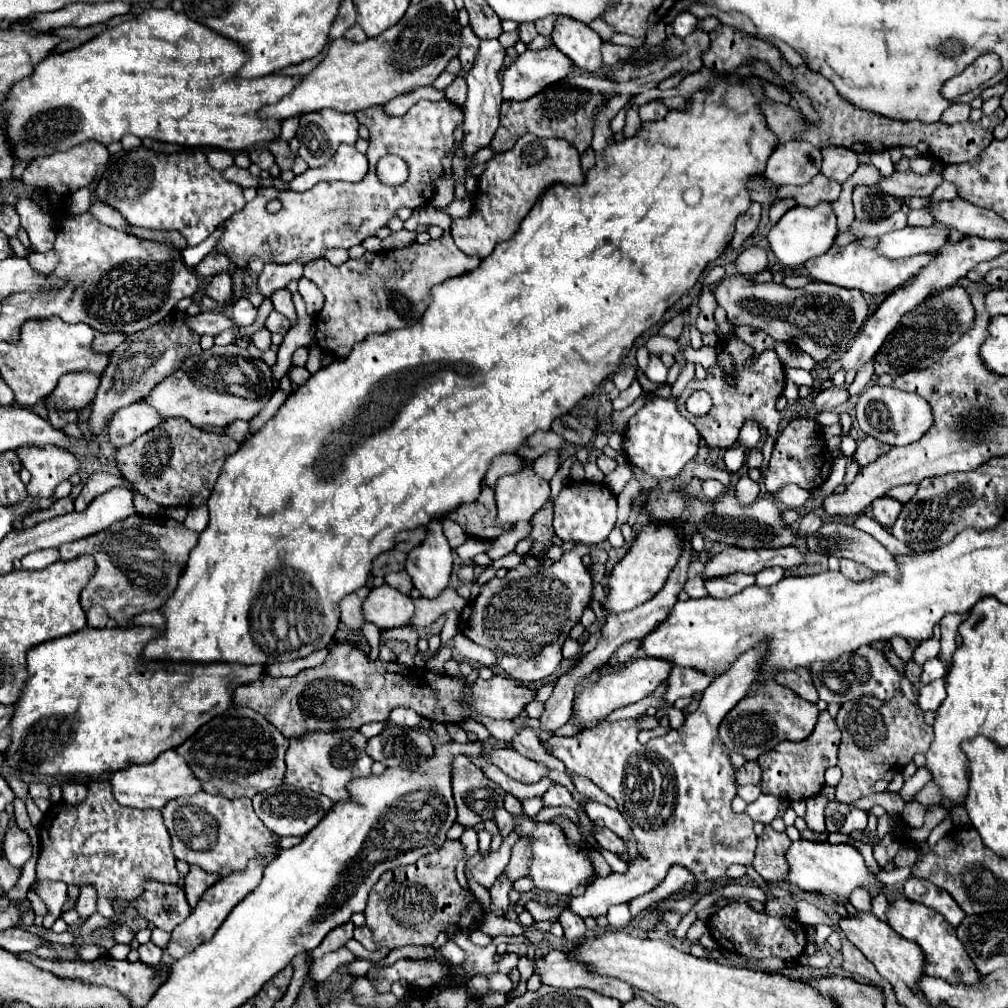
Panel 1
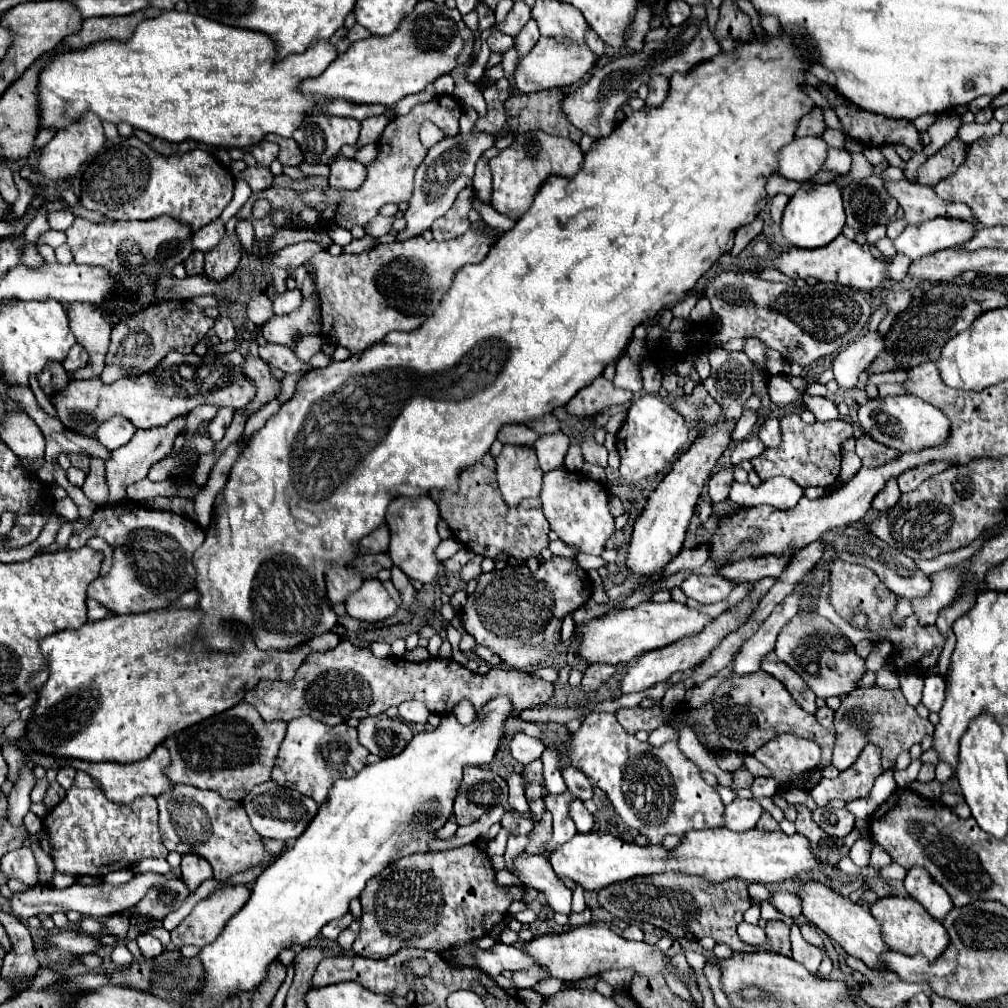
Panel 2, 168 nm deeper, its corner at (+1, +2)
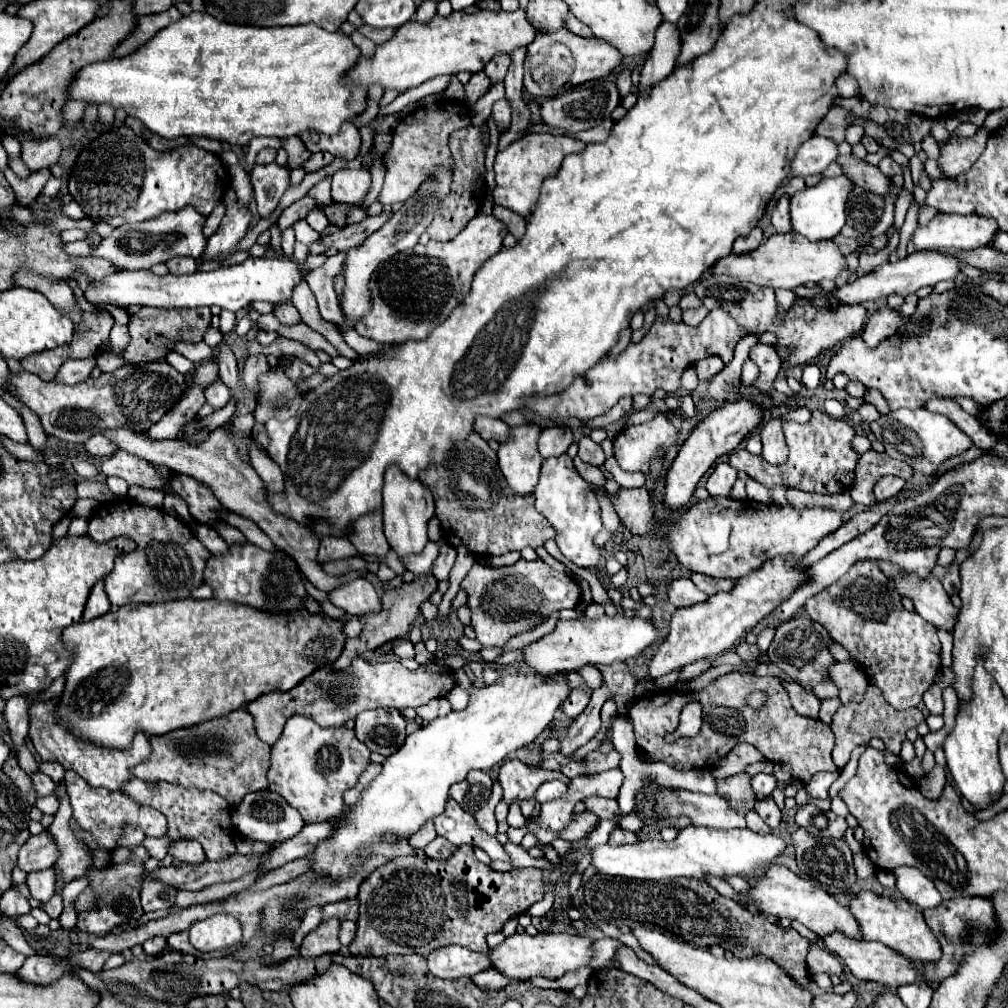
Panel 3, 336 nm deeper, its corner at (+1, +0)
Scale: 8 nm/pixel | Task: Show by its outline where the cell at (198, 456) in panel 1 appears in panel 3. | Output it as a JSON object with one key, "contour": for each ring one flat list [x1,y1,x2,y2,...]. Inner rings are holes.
{"contour":[[221,379,215,381,215,383,211,383,205,395,207,395,207,403,213,405,215,409,217,409,217,407,225,407,227,401,231,399,231,393,229,393,229,389,223,385]]}

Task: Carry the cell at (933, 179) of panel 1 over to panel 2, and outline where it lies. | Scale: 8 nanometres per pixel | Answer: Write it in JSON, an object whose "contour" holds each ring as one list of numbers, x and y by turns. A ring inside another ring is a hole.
{"contour":[[955,137,951,143,947,143,941,151,937,151,933,157,929,157,919,167,915,183,935,187,941,179,945,179,957,171,957,167,963,163,965,155,967,155,967,145]]}

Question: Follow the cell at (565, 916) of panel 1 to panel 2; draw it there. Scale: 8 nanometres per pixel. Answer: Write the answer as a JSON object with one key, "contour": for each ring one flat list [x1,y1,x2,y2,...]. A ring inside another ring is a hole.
{"contour":[[519,855,513,865,513,875,517,875,525,887,541,891,555,913,571,915,571,891,553,873,545,855]]}

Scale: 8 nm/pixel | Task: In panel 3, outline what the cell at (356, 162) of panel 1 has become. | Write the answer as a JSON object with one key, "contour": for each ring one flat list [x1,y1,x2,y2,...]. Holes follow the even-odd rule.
{"contour":[[341,169,333,175,331,197,335,203,363,207,371,187,371,175,365,169]]}

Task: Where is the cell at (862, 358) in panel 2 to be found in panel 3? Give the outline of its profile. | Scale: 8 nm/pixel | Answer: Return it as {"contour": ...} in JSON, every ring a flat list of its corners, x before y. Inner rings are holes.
{"contour":[[885,305,885,307,877,309,877,311,869,317,869,321,867,321,867,325,865,325,863,333,861,333,861,335,863,335,863,341,865,341,869,347,877,347,879,341,883,341,883,339,895,335,895,333,899,331,901,323,903,323,901,311,899,311,899,309,891,309,889,305]]}

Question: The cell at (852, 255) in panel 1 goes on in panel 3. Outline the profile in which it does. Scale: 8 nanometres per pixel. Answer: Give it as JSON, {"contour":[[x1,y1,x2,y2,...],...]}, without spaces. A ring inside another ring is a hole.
{"contour":[[795,231,785,235,773,235,763,245,759,245,755,251,749,251,747,255,727,255,719,259,713,265,715,275,729,275,739,281,749,281,759,287,771,287,771,289,795,289,799,285,817,283,823,279,835,279,845,267,845,257,839,251,839,247,833,241,819,241,811,243,809,239,803,239,803,235,795,235]]}

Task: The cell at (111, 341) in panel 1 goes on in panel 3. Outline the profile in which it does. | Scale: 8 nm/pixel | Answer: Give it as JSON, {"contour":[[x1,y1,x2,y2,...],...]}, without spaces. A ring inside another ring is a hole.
{"contour":[[95,357,87,359,69,359,61,365,59,373,55,375,55,383,65,383,65,385,75,385,79,381,85,381,95,367]]}

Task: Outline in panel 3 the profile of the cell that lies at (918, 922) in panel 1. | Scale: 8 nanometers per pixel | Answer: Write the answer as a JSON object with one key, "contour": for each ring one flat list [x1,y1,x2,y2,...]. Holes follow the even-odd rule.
{"contour":[[859,891,849,901,849,911,859,923,859,931,863,939,867,941,881,941,883,945,891,947,893,951,901,953,907,959,919,959,919,961,937,961,941,957,941,945,927,927,923,913,915,909,913,903,905,899,891,899,881,897,871,891]]}

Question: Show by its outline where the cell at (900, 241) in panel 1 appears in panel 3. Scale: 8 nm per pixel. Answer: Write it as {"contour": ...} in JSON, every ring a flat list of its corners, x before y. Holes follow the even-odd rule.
{"contour":[[937,213,925,227,919,227,913,235,917,251,937,247,975,249,985,247,995,237,995,219,979,215,943,215]]}

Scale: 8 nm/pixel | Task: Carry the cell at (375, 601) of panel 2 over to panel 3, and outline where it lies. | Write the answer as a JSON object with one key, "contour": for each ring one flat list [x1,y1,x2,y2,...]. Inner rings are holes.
{"contour":[[365,577,351,579,351,583,335,587,335,591,329,591,329,601,349,615,369,615,377,613,381,607,381,597,375,591,375,585]]}

